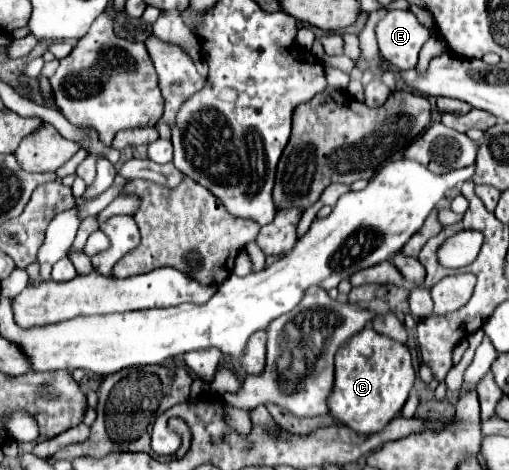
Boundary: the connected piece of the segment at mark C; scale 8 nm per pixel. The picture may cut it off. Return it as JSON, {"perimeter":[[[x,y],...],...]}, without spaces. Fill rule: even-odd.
{"perimeter":[[[367,326],[335,354],[335,384],[327,398],[329,414],[357,434],[381,432],[403,408],[415,382],[409,350]]]}

